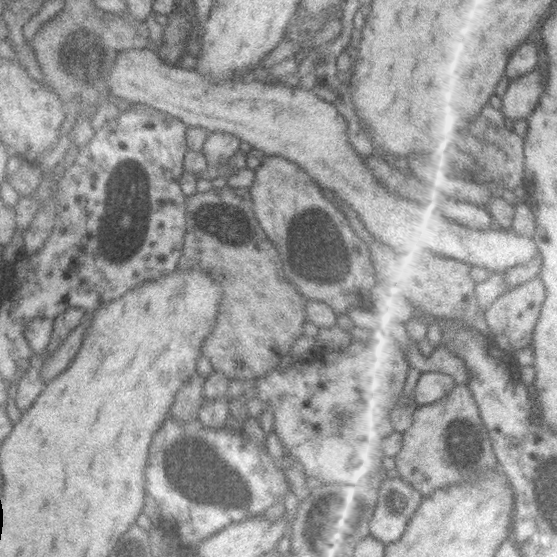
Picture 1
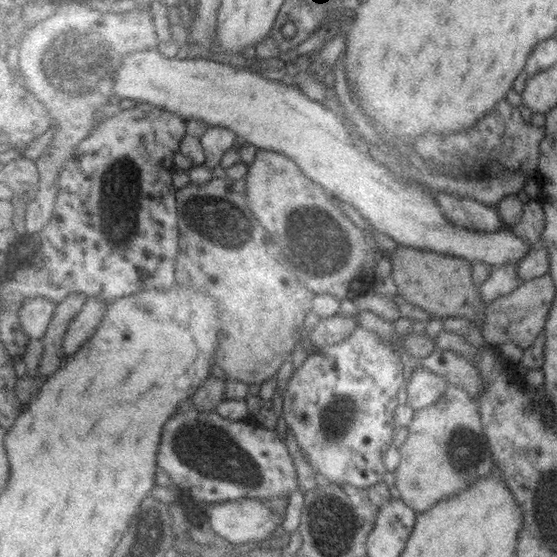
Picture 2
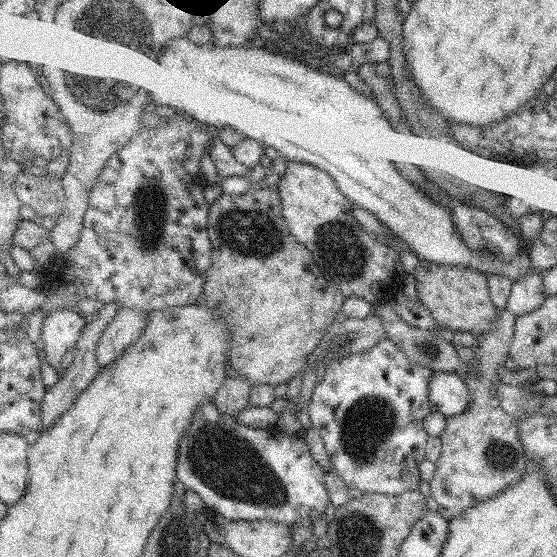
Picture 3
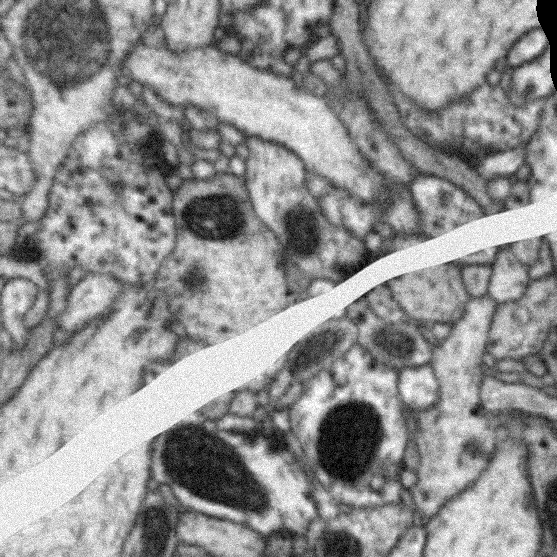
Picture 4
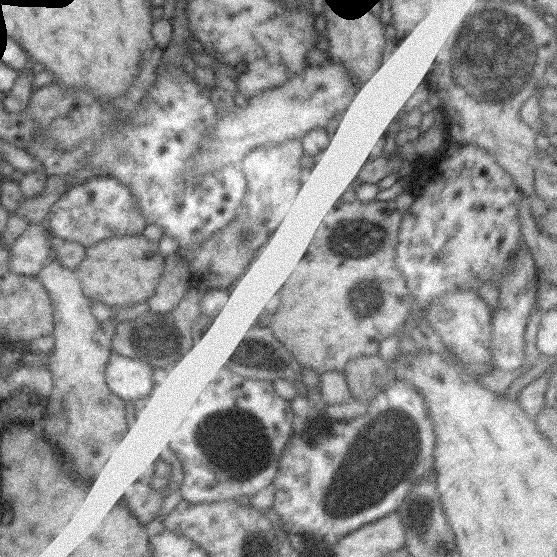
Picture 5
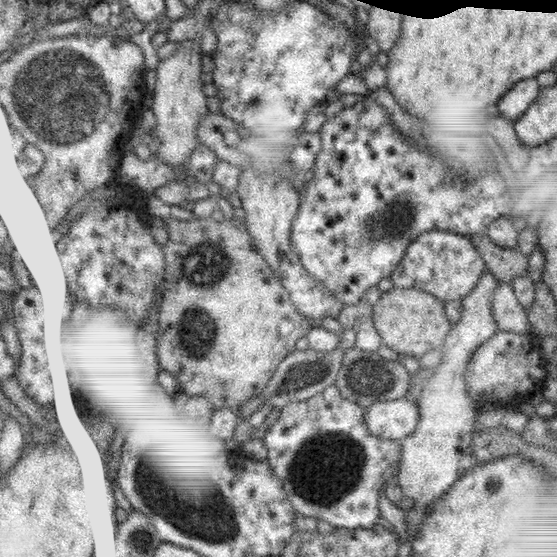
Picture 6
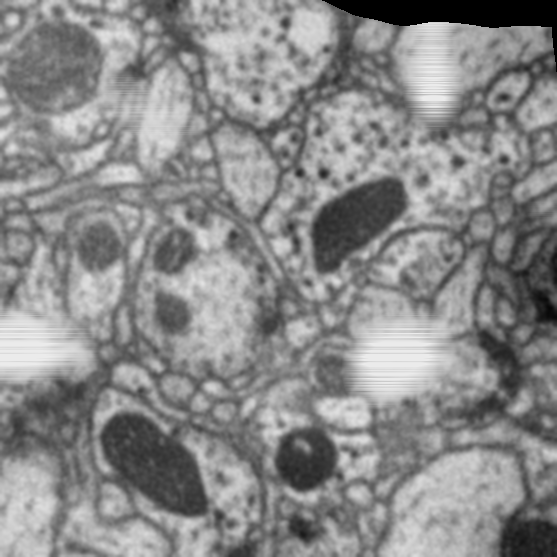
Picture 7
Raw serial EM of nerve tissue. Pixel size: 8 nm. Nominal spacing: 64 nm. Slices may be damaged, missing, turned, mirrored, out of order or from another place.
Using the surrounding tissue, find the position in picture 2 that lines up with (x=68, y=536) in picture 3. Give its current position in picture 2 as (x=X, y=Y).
(x=51, y=523)

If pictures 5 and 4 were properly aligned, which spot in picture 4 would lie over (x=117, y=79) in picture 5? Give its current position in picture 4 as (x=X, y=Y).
(x=414, y=71)

